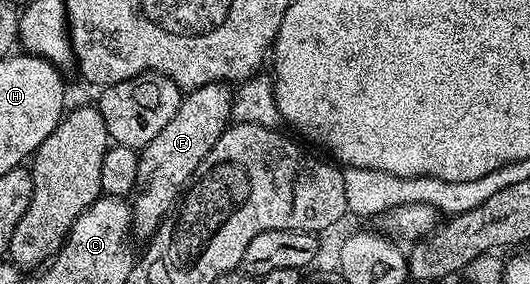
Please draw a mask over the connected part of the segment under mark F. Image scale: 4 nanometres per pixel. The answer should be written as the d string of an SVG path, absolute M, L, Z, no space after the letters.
M226 84L206 85L192 89L177 107L177 115L169 119L169 124L157 134L157 139L138 150L137 188L133 194L131 227L134 236L142 239L154 237L164 217L176 208L191 176L201 167L205 155L213 151L217 139L232 124L231 105L233 93Z

